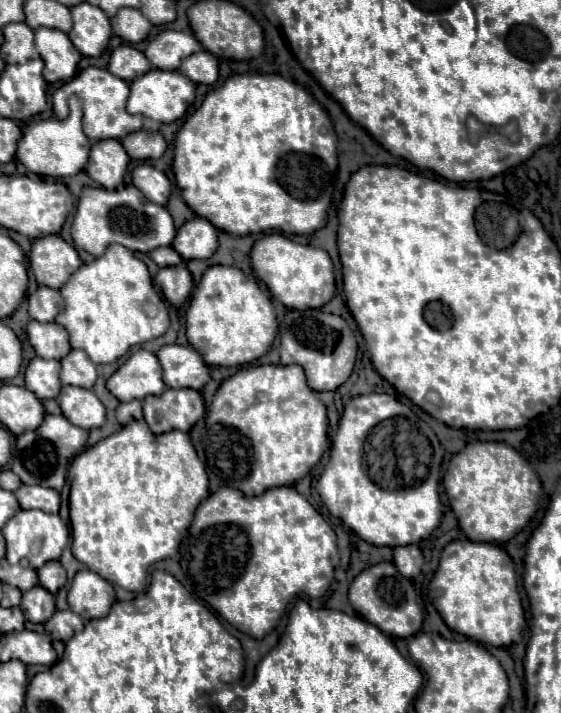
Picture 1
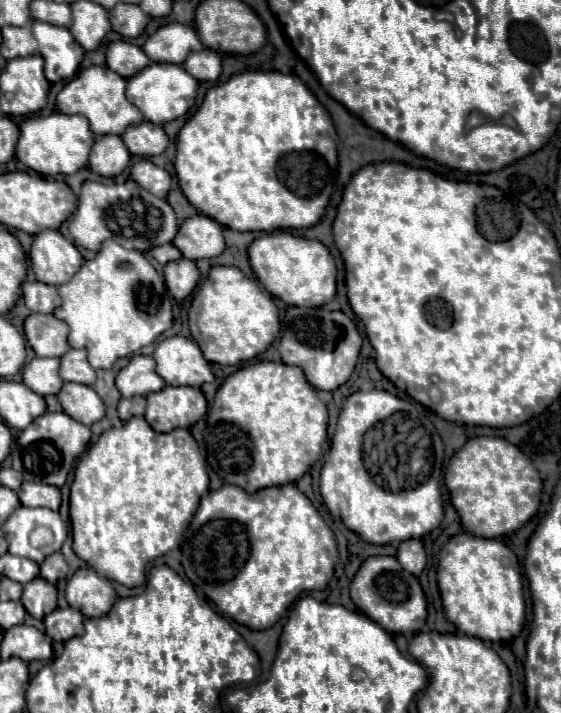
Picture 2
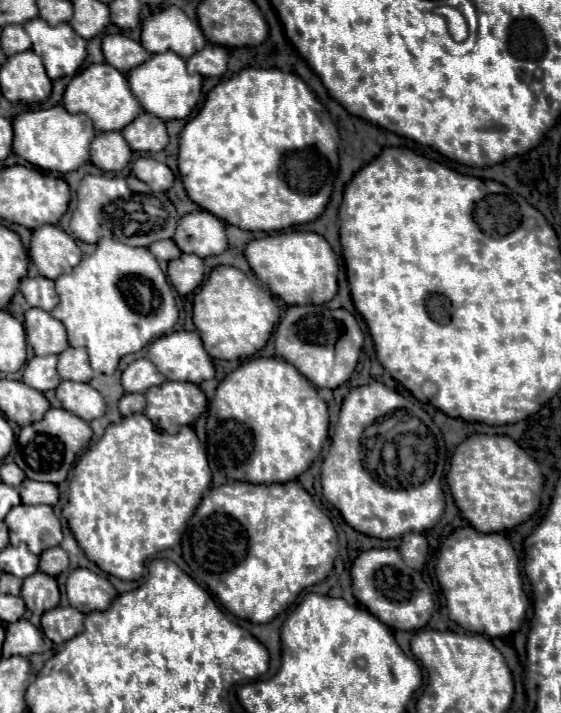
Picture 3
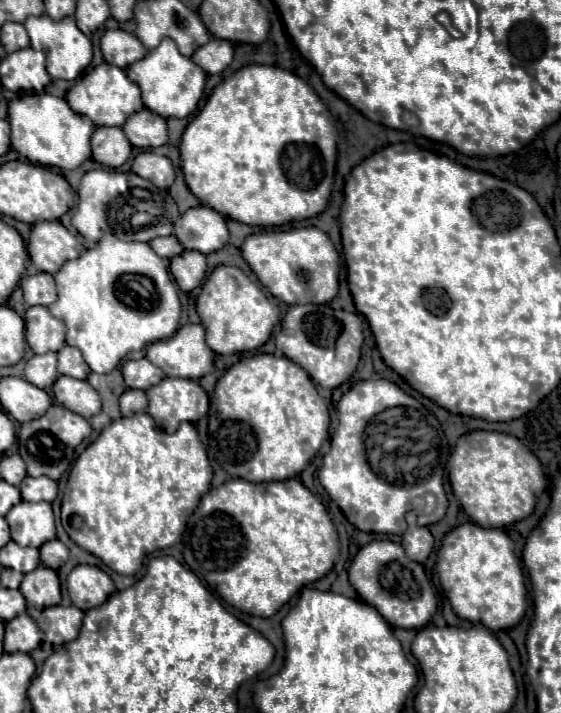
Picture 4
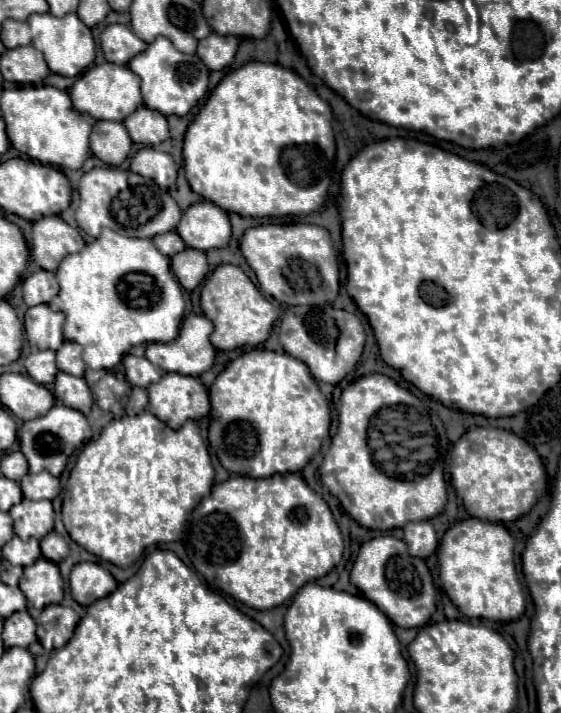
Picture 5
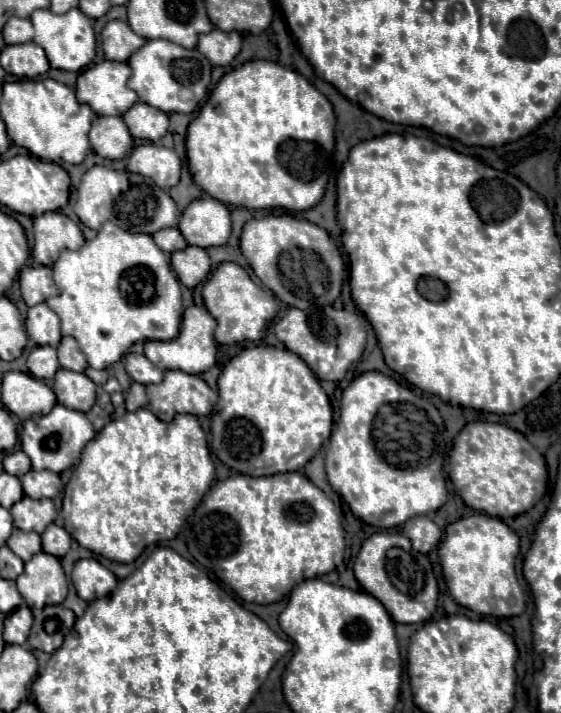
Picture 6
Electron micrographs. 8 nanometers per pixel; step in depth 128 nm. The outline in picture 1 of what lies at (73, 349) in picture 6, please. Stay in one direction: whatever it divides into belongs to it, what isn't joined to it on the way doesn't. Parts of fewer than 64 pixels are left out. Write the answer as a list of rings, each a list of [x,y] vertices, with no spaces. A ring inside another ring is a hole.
[[[70,350],[70,354],[62,360],[60,382],[66,386],[92,388],[96,382],[96,366],[88,358],[84,350]]]

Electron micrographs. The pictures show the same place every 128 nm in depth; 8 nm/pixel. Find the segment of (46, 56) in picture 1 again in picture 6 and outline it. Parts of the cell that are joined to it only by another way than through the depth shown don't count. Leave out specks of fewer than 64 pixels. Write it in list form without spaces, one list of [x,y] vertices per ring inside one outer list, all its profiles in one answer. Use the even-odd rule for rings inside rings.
[[[72,8],[66,14],[54,14],[50,10],[36,10],[32,12],[30,22],[34,24],[34,42],[40,44],[44,52],[48,52],[48,60],[52,68],[80,72],[84,66],[88,66],[94,60],[96,36],[92,30],[92,20],[84,16],[78,8]]]

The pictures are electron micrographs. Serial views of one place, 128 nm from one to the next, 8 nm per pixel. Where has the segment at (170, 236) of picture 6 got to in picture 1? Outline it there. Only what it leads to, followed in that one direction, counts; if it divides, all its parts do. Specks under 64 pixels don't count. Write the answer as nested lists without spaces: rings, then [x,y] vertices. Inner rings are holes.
[[[170,246],[152,250],[152,252],[150,252],[150,258],[152,258],[160,268],[164,268],[164,266],[180,266],[180,264],[184,264],[184,260],[182,260],[180,256],[176,256],[176,250],[170,248]]]

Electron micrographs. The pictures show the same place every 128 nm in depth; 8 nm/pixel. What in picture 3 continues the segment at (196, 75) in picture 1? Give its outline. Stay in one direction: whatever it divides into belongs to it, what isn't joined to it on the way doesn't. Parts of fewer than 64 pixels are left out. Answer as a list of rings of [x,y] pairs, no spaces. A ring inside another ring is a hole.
[[[208,44],[186,60],[188,70],[204,78],[222,76],[226,72],[226,62],[228,62],[228,52],[226,48],[220,48],[218,44]]]

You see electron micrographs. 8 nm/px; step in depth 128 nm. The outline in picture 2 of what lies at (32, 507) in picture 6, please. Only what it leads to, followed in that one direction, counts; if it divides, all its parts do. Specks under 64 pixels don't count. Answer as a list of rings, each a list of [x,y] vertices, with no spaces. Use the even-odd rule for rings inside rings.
[[[20,506],[8,520],[2,524],[4,536],[8,540],[8,552],[14,556],[30,558],[34,562],[42,562],[46,556],[60,552],[62,542],[68,536],[66,522],[60,518],[58,512],[50,508],[28,508]],[[36,528],[46,528],[52,534],[52,540],[46,546],[32,546],[32,532]]]

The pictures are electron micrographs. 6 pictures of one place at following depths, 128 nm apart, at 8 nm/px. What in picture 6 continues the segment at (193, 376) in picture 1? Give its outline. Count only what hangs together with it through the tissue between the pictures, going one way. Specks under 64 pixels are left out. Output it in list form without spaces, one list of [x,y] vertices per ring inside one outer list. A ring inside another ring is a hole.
[[[190,306],[184,310],[182,318],[182,330],[178,338],[168,342],[146,342],[144,344],[144,356],[152,360],[160,370],[182,370],[188,374],[202,374],[216,362],[216,342],[214,342],[214,328],[216,320],[212,320],[210,312],[200,306]]]

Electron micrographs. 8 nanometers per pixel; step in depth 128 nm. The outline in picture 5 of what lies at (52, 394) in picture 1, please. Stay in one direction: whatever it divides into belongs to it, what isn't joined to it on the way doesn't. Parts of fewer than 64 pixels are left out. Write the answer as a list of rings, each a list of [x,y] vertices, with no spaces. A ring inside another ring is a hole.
[[[34,350],[26,358],[26,370],[28,370],[28,376],[36,384],[52,384],[52,380],[58,374],[56,352],[54,350]]]

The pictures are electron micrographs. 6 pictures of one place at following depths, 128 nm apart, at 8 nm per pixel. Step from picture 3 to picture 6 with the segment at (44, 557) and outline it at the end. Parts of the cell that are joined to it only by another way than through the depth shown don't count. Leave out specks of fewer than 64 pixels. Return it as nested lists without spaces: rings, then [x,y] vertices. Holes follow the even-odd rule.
[[[50,524],[42,534],[42,550],[56,558],[62,558],[70,550],[70,536],[64,528]]]

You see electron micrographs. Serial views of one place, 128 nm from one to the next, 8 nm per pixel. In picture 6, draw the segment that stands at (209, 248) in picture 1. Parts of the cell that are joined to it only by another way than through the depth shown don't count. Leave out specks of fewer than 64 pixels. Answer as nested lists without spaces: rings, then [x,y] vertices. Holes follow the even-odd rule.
[[[210,196],[198,198],[182,212],[178,230],[188,244],[210,248],[222,246],[230,238],[230,210]]]

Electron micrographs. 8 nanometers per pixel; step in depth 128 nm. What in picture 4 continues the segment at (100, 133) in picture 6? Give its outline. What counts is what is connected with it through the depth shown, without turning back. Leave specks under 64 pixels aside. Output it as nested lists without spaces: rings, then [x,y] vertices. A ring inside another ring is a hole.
[[[96,128],[92,134],[92,158],[108,168],[120,168],[132,154],[122,128]]]

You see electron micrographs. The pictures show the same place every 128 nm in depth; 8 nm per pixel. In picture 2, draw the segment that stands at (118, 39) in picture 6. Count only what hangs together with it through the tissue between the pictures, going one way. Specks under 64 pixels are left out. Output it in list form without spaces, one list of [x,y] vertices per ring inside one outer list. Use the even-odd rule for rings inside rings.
[[[124,40],[112,42],[106,50],[106,66],[124,78],[132,78],[148,64],[150,64],[150,58],[144,54],[144,50]]]

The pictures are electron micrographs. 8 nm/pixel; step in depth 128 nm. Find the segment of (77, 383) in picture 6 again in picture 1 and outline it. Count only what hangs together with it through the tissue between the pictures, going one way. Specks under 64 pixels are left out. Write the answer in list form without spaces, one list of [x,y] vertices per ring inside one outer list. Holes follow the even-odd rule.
[[[62,386],[60,396],[56,398],[62,414],[80,428],[98,428],[104,424],[104,406],[92,390],[76,388],[76,386]]]

